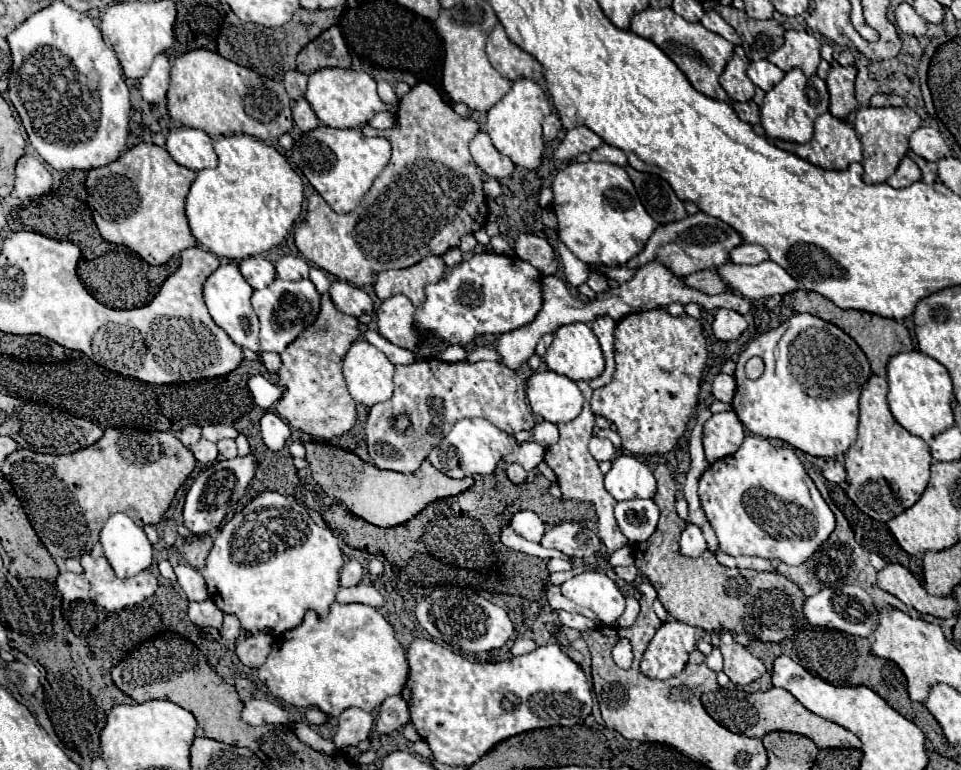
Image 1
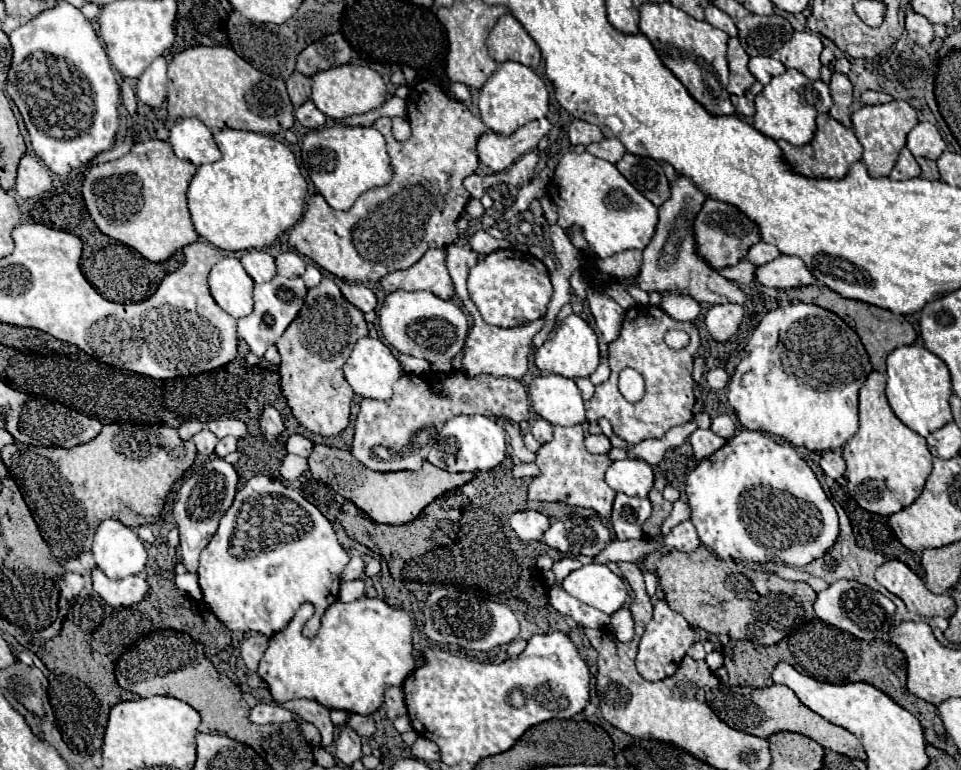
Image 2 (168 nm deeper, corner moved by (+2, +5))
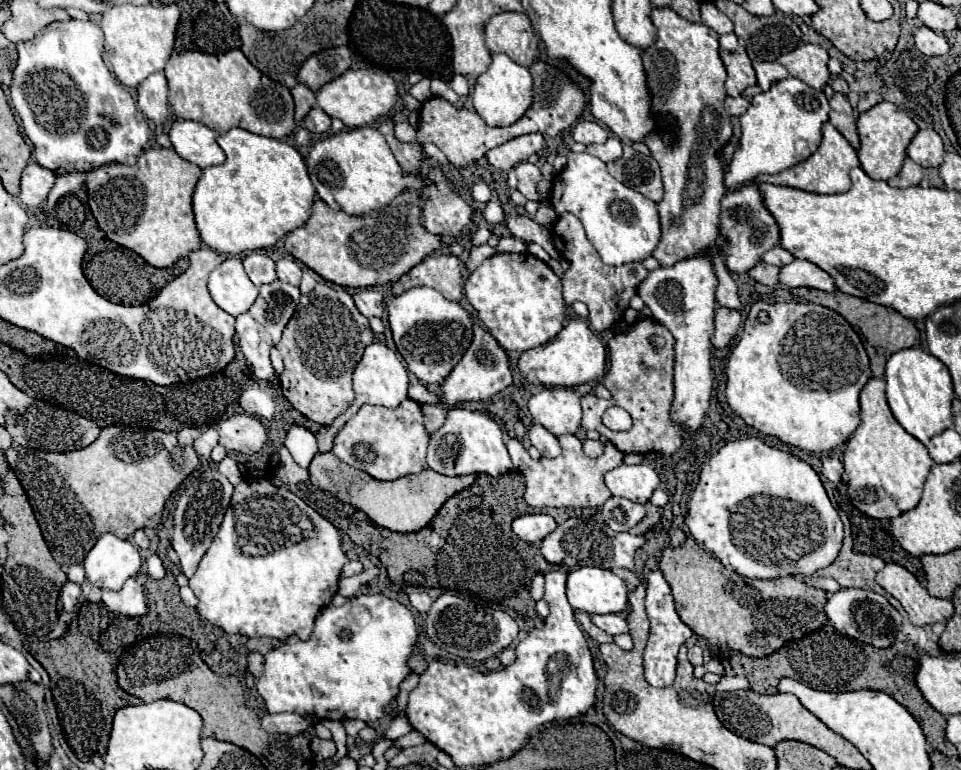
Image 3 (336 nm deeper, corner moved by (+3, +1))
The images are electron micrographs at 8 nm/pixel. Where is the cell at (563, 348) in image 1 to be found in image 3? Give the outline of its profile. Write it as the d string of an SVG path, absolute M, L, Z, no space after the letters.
M570 318L568 324L556 334L556 338L538 348L522 352L518 358L518 370L534 386L576 388L586 382L596 382L604 376L606 348L582 318Z

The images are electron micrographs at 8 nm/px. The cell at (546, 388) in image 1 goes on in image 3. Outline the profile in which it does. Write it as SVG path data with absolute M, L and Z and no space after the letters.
M542 388L530 402L528 410L536 424L542 424L556 438L576 434L582 420L580 394L570 388Z

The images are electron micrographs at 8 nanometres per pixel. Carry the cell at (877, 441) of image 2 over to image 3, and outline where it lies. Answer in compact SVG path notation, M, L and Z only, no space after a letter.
M870 378L868 384L860 392L860 406L862 406L862 410L860 410L862 424L856 428L852 438L846 442L846 450L842 456L845 471L843 480L847 483L852 504L860 512L864 512L870 518L895 518L904 512L908 512L908 510L912 510L920 502L922 486L926 482L926 476L928 476L934 460L930 458L926 446L920 440L916 440L914 436L910 436L892 416L888 402L886 402L886 380Z

